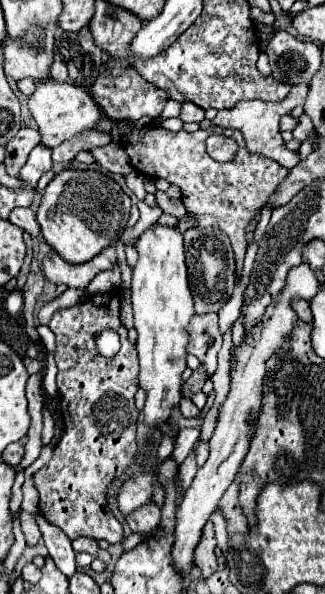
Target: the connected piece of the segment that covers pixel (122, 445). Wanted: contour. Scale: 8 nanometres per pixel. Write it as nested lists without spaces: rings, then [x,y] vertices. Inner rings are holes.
[[[116,290],[108,294],[94,294],[72,308],[62,308],[52,316],[48,328],[56,334],[56,350],[54,350],[54,360],[58,366],[56,384],[62,394],[60,410],[66,430],[58,446],[54,448],[52,460],[34,474],[34,484],[36,490],[40,492],[40,512],[50,524],[58,526],[70,540],[76,540],[80,536],[90,536],[94,540],[120,544],[124,538],[122,524],[108,510],[106,492],[114,484],[114,478],[122,476],[138,454],[136,420],[140,414],[134,406],[140,366],[138,366],[136,346],[128,342],[128,330],[120,322],[120,294]],[[108,328],[120,336],[120,350],[112,358],[104,358],[94,346],[94,338]]]

